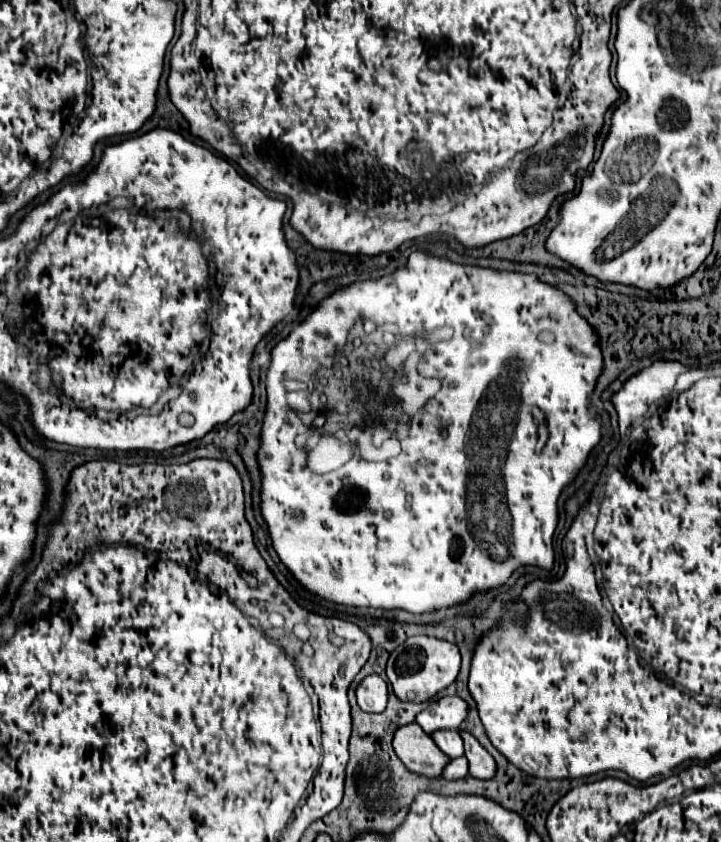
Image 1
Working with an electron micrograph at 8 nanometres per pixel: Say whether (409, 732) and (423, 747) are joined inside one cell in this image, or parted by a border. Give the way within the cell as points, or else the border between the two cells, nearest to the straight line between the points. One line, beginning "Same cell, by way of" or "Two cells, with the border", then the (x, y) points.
Same cell, by way of (413, 742)

